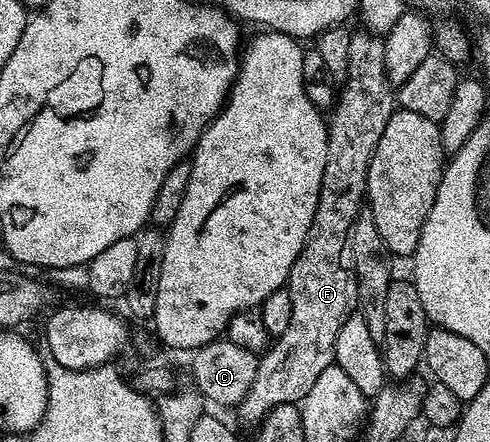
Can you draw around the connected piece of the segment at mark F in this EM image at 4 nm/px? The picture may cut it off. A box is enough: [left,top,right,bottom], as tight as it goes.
[236,33,396,424]

